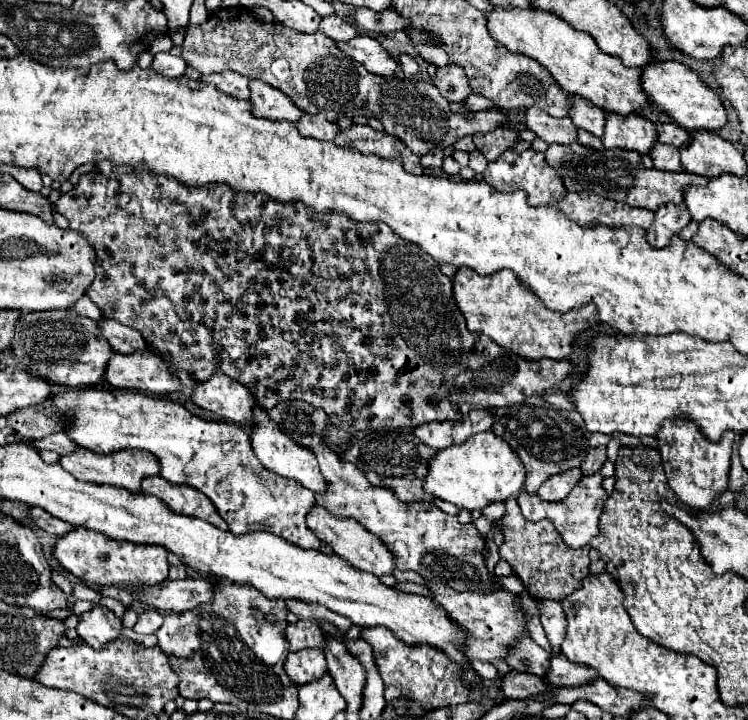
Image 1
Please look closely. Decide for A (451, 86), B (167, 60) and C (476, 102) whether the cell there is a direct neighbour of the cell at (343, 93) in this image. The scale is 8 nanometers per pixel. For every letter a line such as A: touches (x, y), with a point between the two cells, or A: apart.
A: touches (440, 92)
B: touches (184, 60)
C: touches (484, 109)

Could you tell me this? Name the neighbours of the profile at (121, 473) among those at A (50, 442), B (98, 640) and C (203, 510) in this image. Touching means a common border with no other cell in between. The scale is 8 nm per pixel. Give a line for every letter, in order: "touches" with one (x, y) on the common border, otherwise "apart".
A: touches (69, 452)
B: apart
C: touches (145, 478)

